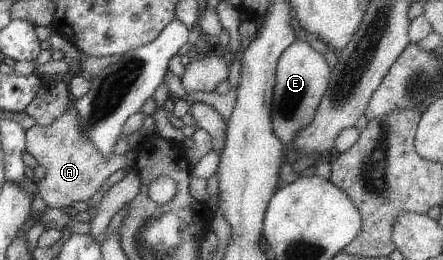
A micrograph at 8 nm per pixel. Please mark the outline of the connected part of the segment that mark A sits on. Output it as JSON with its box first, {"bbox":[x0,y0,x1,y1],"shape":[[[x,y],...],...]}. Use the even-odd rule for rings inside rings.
{"bbox":[24,103,136,210],"shape":[[[72,103],[50,124],[34,125],[25,130],[24,142],[24,150],[36,160],[38,168],[44,169],[44,178],[35,182],[34,194],[44,202],[46,209],[62,210],[72,206],[74,202],[88,202],[112,173],[118,169],[133,167],[136,160],[136,148],[124,155],[102,156],[96,146],[86,140],[86,136],[82,138],[76,108]]]}

